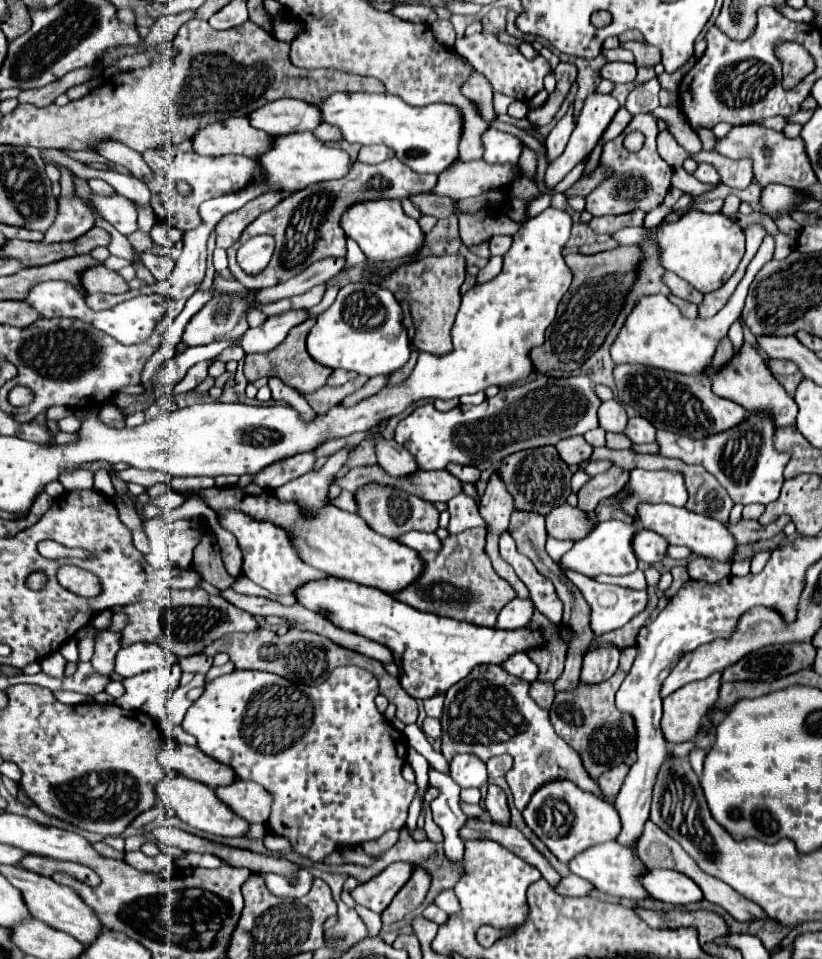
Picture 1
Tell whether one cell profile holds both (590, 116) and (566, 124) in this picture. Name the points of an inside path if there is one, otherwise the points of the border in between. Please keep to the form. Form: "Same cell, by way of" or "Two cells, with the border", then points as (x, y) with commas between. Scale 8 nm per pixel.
Two cells, with the border (549, 163), (553, 163), (553, 160), (556, 160), (565, 151), (566, 145), (568, 144), (569, 138), (571, 137), (573, 130), (575, 129), (576, 123)

